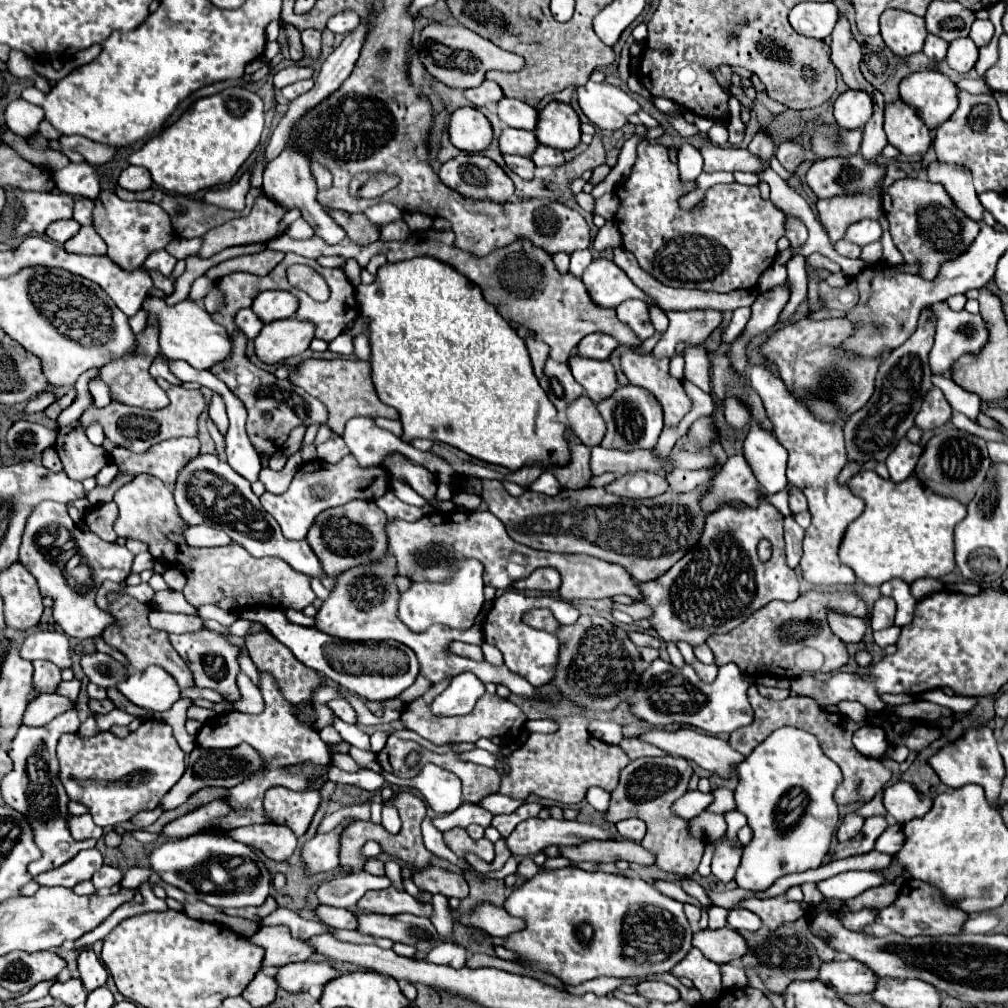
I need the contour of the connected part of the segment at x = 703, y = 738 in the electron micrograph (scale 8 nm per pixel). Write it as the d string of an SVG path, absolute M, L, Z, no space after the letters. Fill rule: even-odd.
M681 728L677 732L665 732L665 730L649 730L647 734L639 736L639 740L643 742L649 742L649 744L655 744L659 746L661 750L665 750L667 754L673 754L673 756L681 756L681 758L687 758L691 762L695 762L697 766L721 776L721 778L733 778L737 776L737 764L745 760L743 754L737 754L737 750L733 750L729 746L729 742L725 740L719 740L717 736L707 736L699 730L691 730L691 728Z

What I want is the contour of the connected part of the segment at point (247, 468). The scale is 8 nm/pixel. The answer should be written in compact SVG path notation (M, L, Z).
M169 362L169 368L171 368L171 372L179 378L179 380L183 380L183 382L199 382L201 386L207 386L207 388L211 388L213 392L217 392L221 398L223 398L223 402L225 402L225 406L227 406L227 414L229 414L229 432L227 432L227 436L225 436L225 442L227 442L227 448L225 448L225 454L227 454L227 462L229 462L229 466L237 472L237 474L241 474L243 478L247 478L249 482L257 482L257 478L259 478L259 470L261 470L261 458L259 458L259 454L257 454L257 450L253 448L253 444L249 442L249 436L247 436L247 432L245 432L245 420L247 420L247 412L245 412L245 406L243 406L243 402L227 388L227 384L223 382L223 380L219 380L213 372L201 372L201 370L193 370L187 362Z

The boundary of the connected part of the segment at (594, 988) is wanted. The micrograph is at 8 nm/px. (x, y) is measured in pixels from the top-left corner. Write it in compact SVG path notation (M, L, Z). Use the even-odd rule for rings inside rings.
M599 978L599 980L591 980L579 986L565 986L567 992L571 994L585 994L585 992L593 992L593 994L611 994L615 988L623 986L623 984L637 984L637 980L619 980L619 978Z

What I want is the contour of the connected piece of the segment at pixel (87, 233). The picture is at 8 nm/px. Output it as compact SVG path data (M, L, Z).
M81 226L81 230L65 242L65 250L73 254L105 254L105 242L97 238L97 232L91 226Z

